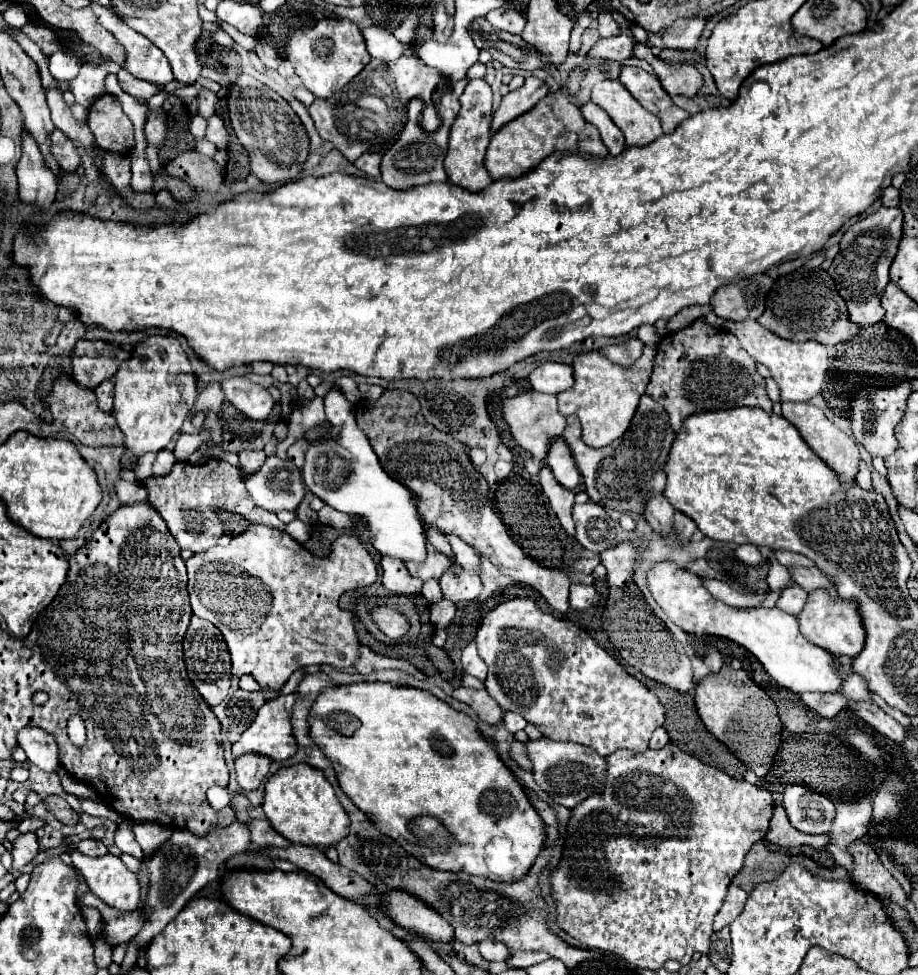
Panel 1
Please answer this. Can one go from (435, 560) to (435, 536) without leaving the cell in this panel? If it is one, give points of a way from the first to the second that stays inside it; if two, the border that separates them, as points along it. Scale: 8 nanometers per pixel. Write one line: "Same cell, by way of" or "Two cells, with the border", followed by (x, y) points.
Two cells, with the border (427, 541), (430, 541), (438, 550), (441, 550), (447, 557), (450, 557)

